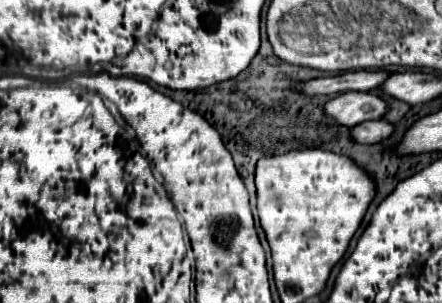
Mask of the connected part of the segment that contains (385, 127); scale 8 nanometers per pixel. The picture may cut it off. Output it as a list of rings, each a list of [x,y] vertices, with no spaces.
[[[376,119],[376,121],[358,123],[356,127],[352,127],[350,129],[350,137],[356,143],[378,143],[378,141],[386,139],[392,131],[394,131],[394,127],[388,121]]]

